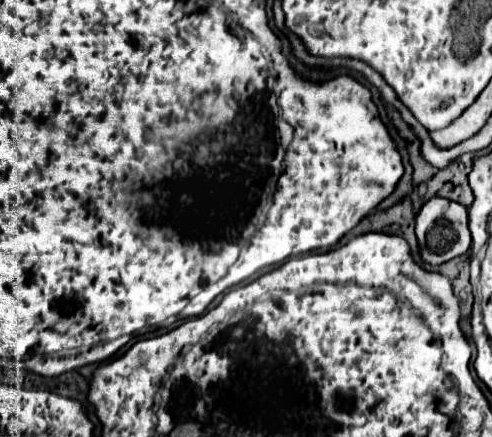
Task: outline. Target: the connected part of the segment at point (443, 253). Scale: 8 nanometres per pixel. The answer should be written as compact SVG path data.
M432 197L428 203L424 203L422 211L416 215L416 239L424 263L442 265L458 255L464 255L470 249L470 241L472 241L468 231L466 207L442 197Z

